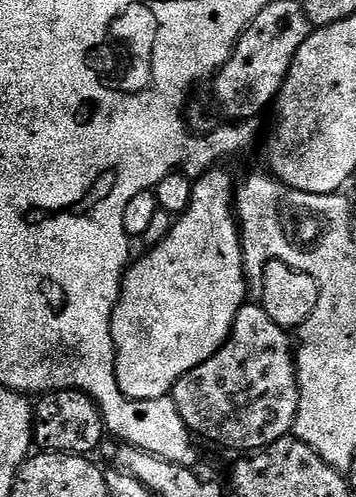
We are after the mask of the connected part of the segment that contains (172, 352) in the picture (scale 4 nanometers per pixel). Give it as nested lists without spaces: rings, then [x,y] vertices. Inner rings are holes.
[[[219,170],[205,171],[194,180],[195,188],[193,189],[193,197],[189,201],[189,209],[185,209],[182,215],[174,220],[174,227],[163,241],[152,246],[147,251],[148,255],[143,255],[140,259],[138,256],[128,266],[127,272],[123,274],[123,288],[111,318],[111,328],[115,334],[115,372],[117,373],[117,381],[121,385],[121,393],[125,393],[125,397],[130,399],[168,398],[174,392],[177,381],[181,377],[185,377],[185,373],[197,369],[197,365],[209,361],[209,357],[213,357],[223,348],[225,341],[231,336],[231,330],[235,324],[237,313],[248,302],[247,286],[249,286],[249,280],[247,278],[247,271],[243,267],[243,236],[240,224],[237,222],[237,211],[233,206],[237,199],[237,191],[233,183],[231,187],[230,177],[225,172]]]

